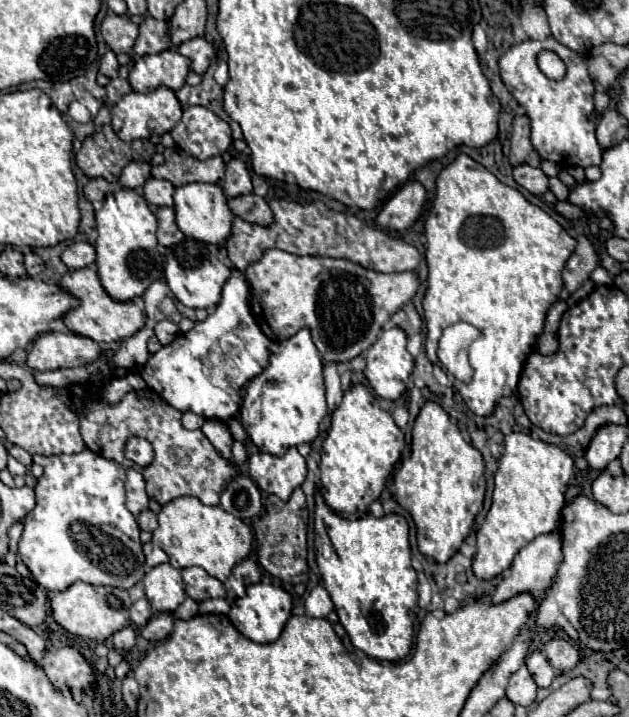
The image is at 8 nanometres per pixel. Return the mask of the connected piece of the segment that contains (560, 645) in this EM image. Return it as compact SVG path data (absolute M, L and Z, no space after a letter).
M564 638L550 640L544 646L544 652L546 652L546 658L552 664L552 668L556 668L560 672L568 672L580 662L578 648L574 644L570 644L568 640L564 640Z

